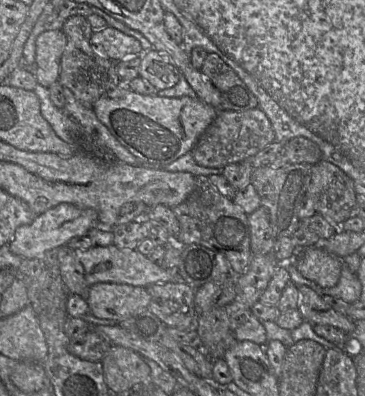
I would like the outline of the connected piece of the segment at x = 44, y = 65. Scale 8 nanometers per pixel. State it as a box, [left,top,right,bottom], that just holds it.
[33,30,66,87]

